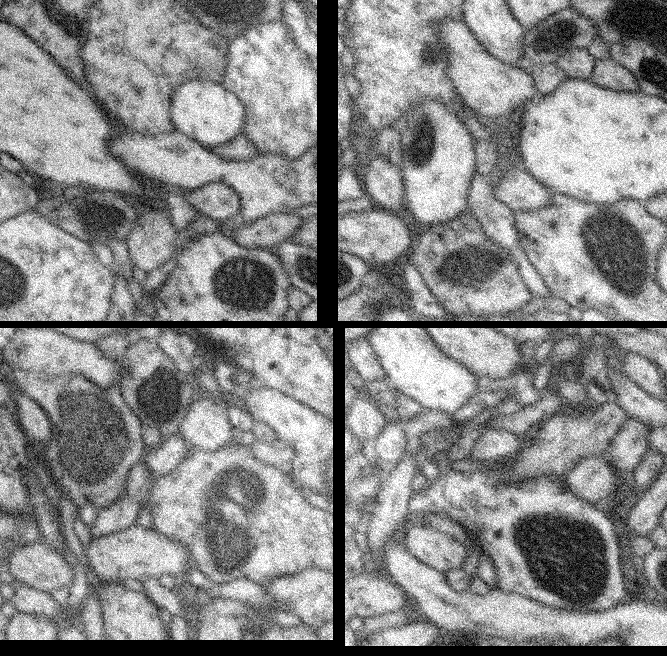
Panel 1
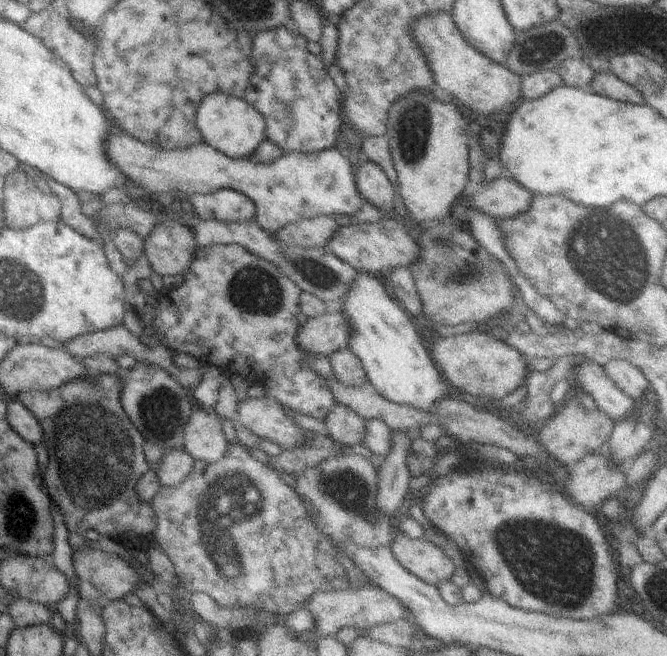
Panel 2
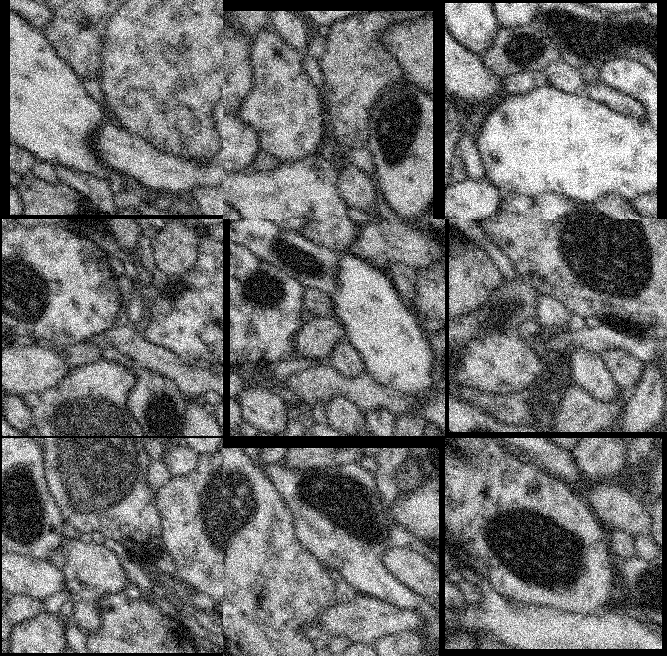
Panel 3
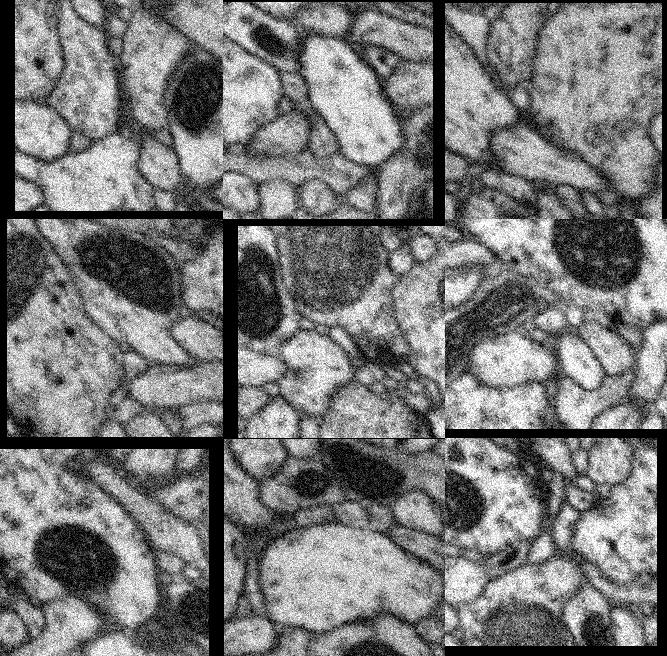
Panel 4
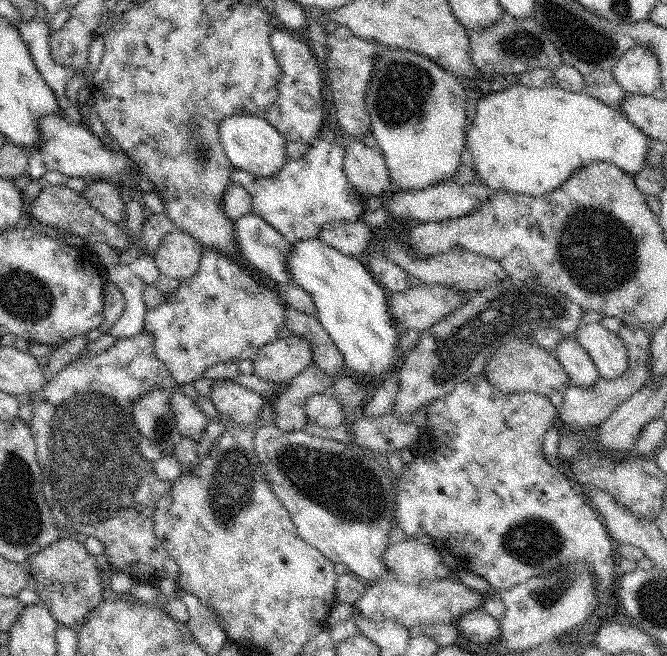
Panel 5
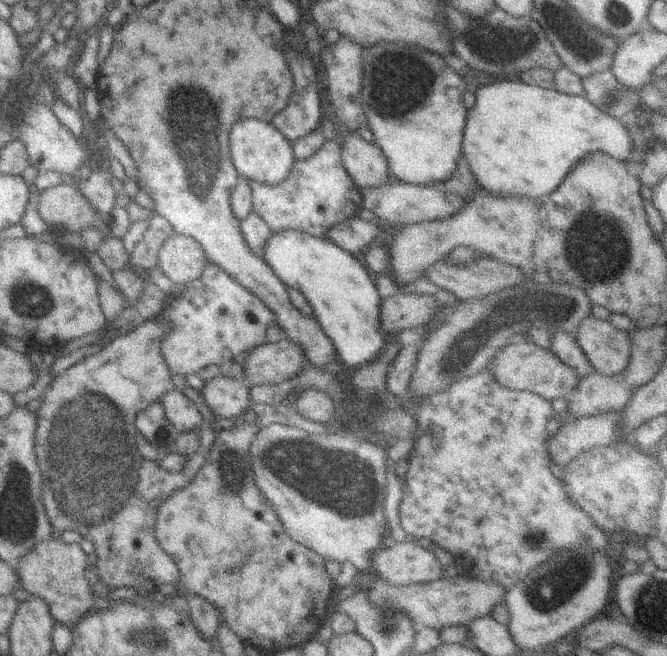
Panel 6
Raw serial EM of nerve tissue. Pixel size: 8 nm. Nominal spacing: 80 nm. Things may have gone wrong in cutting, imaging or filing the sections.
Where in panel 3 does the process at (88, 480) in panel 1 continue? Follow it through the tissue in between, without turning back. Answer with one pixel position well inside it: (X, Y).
(95, 459)

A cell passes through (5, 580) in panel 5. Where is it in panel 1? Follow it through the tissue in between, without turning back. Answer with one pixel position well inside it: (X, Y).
(39, 565)

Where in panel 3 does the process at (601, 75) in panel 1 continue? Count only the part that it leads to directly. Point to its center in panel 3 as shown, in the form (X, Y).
(620, 103)

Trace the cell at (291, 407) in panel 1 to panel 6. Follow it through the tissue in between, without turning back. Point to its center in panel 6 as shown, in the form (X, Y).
(227, 397)

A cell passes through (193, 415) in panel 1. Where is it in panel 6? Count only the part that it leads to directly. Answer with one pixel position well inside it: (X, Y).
(187, 416)

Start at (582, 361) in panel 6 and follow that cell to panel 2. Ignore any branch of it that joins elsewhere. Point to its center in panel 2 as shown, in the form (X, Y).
(593, 379)

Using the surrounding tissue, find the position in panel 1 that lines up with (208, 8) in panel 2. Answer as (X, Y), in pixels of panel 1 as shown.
(191, 1)

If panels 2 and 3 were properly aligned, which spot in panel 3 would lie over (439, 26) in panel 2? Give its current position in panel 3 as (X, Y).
(427, 37)

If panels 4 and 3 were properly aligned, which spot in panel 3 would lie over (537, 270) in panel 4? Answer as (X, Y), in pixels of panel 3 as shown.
(542, 274)

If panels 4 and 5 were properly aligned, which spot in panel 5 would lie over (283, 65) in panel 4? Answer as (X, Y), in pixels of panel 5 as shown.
(295, 283)

